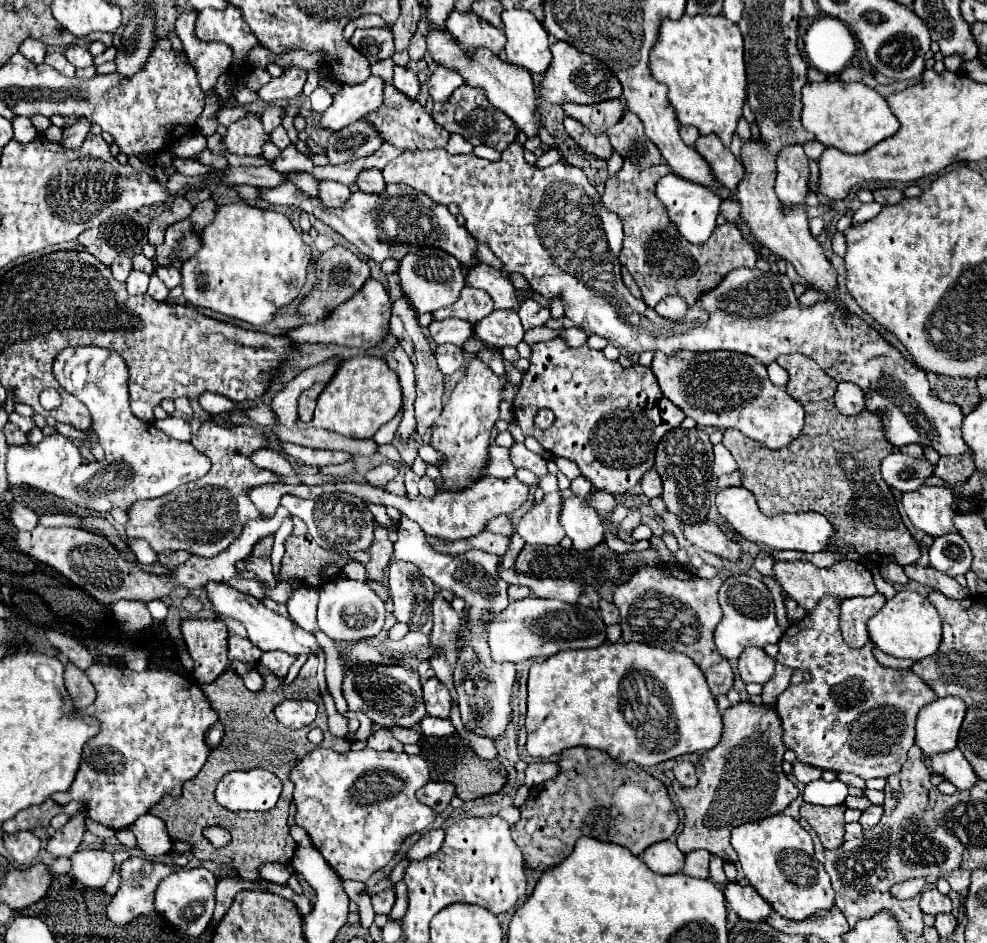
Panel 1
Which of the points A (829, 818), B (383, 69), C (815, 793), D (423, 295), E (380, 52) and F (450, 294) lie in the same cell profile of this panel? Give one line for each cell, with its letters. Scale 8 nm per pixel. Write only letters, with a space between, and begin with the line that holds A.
A
B
C
D F
E

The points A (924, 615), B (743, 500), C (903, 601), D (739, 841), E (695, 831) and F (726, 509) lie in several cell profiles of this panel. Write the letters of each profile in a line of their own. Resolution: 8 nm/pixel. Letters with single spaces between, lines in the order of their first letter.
A C
B F
D
E

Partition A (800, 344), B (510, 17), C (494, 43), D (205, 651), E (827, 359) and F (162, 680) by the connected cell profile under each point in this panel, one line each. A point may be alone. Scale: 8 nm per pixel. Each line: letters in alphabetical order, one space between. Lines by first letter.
A E
B
C
D
F

